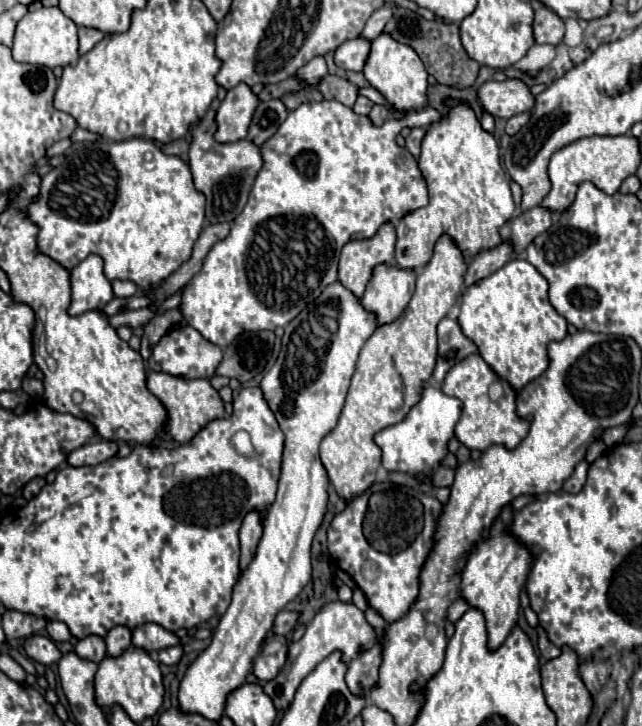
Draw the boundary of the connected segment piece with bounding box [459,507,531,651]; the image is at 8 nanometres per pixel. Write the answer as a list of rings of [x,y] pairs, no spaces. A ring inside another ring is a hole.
[[[505,507],[499,519],[491,527],[491,537],[479,543],[477,553],[473,553],[467,559],[459,583],[461,599],[465,599],[469,607],[479,609],[485,617],[491,651],[497,651],[505,643],[507,635],[513,631],[513,627],[519,621],[519,593],[525,585],[531,567],[531,553],[505,531],[505,525],[511,521],[511,517],[513,517],[511,509]]]

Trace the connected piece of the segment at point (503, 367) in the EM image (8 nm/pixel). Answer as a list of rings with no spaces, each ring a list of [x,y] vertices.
[[[521,257],[511,259],[505,267],[463,291],[459,325],[463,329],[463,335],[467,335],[477,345],[479,355],[485,359],[485,363],[495,371],[495,375],[499,375],[499,379],[511,383],[513,391],[521,391],[527,383],[531,383],[531,379],[537,379],[543,371],[547,371],[547,345],[551,341],[563,341],[567,335],[567,321],[547,299],[545,277]]]

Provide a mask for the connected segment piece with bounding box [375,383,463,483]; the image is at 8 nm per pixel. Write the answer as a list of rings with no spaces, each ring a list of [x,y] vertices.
[[[425,383],[421,401],[409,411],[409,415],[393,425],[385,427],[375,435],[375,443],[383,451],[383,467],[387,471],[405,471],[429,483],[427,473],[433,467],[439,467],[439,461],[447,455],[447,441],[453,437],[453,429],[461,417],[463,403],[457,397],[441,393],[439,387]]]

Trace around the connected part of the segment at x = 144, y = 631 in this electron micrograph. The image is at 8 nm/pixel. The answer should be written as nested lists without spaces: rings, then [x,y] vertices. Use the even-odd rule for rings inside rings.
[[[145,623],[143,627],[137,627],[131,637],[131,645],[145,649],[145,651],[151,651],[151,649],[161,651],[161,649],[177,645],[177,643],[179,643],[179,639],[175,637],[175,633],[159,627],[157,623]]]

